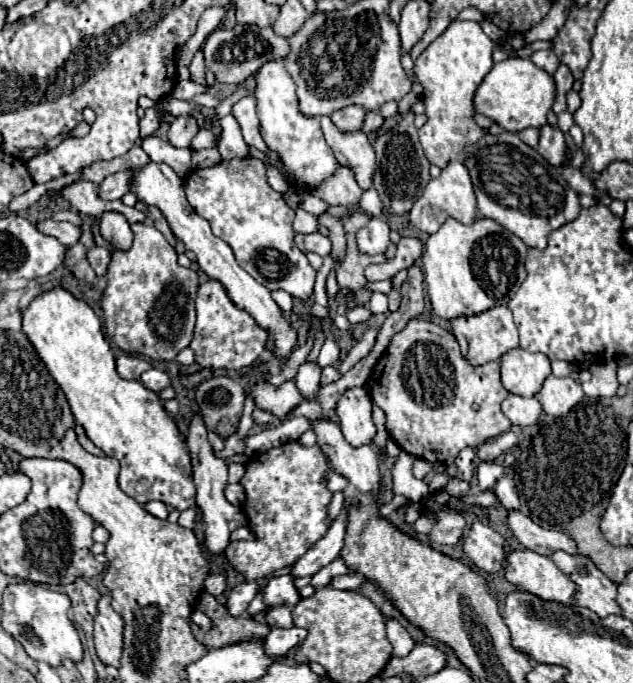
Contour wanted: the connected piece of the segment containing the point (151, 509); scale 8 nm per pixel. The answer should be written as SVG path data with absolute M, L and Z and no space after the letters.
M150 501L150 503L144 505L144 509L146 509L150 515L158 517L158 519L166 519L166 517L168 517L168 507L166 507L164 503L160 503L160 501Z

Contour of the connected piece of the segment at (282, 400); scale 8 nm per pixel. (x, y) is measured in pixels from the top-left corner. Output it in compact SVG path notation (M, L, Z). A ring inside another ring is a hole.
M284 381L278 387L270 383L258 383L252 387L250 395L254 397L258 409L272 413L276 419L284 419L286 415L290 415L302 401L300 391L292 381Z

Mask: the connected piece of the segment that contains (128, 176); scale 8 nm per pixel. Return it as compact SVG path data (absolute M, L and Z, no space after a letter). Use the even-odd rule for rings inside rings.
M120 171L120 173L114 173L114 175L106 177L100 183L102 199L122 199L132 187L132 175L134 173L136 171Z

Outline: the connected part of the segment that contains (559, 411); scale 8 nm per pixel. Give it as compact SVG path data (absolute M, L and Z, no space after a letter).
M550 375L544 381L542 389L536 395L544 413L552 415L552 417L566 415L574 405L578 405L582 401L582 397L584 397L584 393L582 393L580 383L576 383L572 377L558 379L554 375Z

